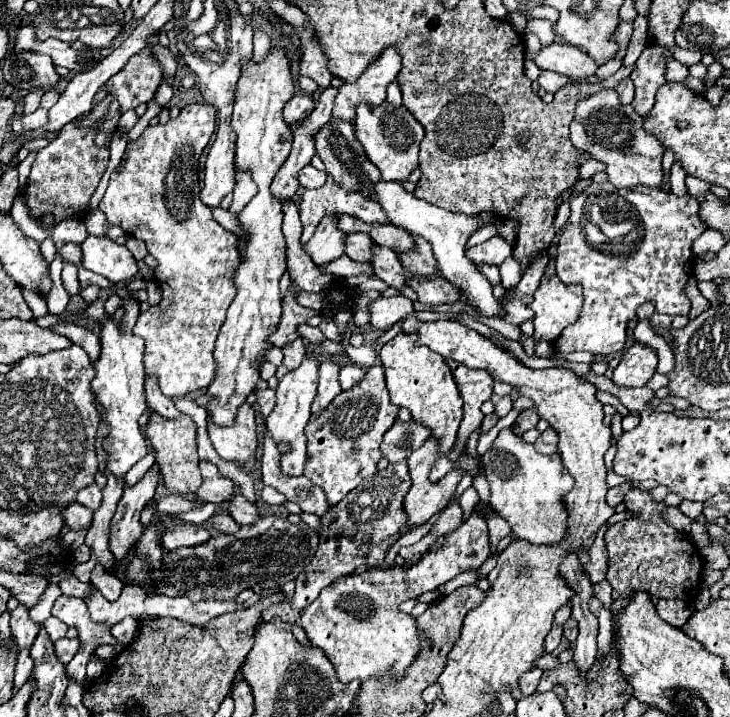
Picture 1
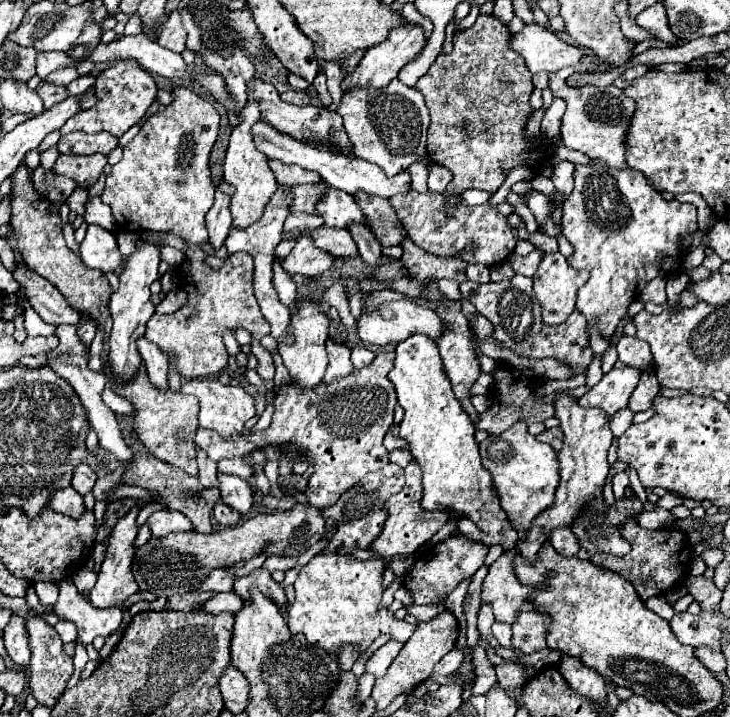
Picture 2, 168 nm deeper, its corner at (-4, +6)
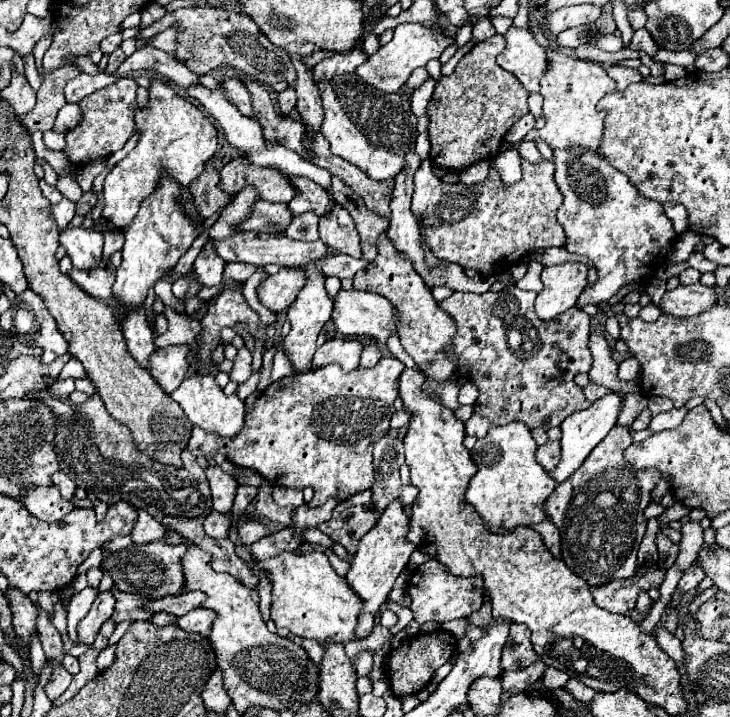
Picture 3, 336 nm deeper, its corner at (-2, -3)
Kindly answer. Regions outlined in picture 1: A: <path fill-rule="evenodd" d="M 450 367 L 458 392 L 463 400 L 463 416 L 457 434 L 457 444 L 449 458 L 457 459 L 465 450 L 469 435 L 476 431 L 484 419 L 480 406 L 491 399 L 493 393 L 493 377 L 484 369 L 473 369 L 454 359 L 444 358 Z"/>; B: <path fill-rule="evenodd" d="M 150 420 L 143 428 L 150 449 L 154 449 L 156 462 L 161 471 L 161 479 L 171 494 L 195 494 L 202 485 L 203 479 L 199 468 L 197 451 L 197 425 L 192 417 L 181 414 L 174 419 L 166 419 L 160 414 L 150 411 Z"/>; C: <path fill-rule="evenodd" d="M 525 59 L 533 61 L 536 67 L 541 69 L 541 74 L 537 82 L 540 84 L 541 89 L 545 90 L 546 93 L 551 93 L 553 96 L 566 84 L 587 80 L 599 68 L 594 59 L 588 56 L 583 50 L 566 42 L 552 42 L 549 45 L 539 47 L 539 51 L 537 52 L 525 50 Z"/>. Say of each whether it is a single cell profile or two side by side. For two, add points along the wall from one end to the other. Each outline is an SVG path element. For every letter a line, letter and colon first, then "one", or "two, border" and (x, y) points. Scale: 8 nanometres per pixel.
A: one
B: one
C: two, border (541, 70), (552, 70), (577, 80)

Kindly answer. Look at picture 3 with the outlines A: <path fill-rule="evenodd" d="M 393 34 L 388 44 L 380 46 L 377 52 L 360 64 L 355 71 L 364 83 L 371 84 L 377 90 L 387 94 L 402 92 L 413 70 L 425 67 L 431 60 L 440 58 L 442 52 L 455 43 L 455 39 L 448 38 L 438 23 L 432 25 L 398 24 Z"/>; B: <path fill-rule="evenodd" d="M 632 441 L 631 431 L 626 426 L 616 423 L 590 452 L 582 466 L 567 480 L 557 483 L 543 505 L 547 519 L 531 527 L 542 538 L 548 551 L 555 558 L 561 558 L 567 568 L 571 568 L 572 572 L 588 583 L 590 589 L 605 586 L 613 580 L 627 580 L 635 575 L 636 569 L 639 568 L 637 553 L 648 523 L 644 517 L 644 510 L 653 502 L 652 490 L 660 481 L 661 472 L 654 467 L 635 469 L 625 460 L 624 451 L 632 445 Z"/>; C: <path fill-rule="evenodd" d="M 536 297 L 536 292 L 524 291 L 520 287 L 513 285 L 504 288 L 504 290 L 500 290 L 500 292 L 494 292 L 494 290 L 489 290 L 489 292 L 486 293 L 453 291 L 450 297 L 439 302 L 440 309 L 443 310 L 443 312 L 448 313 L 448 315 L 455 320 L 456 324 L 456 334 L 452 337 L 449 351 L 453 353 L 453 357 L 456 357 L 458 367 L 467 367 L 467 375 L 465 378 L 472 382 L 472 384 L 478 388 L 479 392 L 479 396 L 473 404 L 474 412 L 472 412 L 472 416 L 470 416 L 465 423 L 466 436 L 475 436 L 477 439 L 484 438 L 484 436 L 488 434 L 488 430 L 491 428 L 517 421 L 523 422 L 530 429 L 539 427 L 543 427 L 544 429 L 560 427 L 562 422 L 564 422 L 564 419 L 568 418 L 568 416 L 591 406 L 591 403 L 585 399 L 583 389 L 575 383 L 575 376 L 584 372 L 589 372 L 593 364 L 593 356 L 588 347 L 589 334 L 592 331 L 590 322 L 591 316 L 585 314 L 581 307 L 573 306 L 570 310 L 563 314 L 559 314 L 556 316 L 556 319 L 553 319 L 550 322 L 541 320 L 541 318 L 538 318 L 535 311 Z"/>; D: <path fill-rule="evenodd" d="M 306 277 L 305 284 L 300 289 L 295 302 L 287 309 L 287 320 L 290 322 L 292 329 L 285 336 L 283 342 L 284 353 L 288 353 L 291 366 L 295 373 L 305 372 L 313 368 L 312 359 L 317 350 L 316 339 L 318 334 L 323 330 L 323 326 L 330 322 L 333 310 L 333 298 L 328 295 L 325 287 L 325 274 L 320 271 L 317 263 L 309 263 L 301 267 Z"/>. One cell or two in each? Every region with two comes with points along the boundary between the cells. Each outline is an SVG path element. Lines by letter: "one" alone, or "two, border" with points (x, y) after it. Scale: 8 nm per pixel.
A: one
B: two, border (547, 519), (555, 525), (559, 532), (561, 557)
C: one
D: one

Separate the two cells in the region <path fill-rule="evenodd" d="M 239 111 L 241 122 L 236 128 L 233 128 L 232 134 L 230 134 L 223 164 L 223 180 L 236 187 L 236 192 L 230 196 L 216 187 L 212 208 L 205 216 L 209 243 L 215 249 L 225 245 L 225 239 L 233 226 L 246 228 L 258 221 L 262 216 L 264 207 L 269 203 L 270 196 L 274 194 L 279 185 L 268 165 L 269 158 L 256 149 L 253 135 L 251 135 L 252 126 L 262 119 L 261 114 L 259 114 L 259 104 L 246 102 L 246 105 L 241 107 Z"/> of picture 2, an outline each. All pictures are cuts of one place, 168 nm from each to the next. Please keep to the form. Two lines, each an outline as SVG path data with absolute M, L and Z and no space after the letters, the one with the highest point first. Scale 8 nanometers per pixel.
M246 102L246 105L239 111L241 122L236 128L233 128L232 134L230 134L223 164L223 180L236 187L236 192L231 195L230 200L233 226L246 228L260 219L264 207L269 203L270 196L274 194L279 183L276 181L273 171L270 170L269 158L256 149L253 135L251 135L252 126L262 119L259 114L259 104Z
M216 187L212 208L208 210L205 216L209 243L215 249L225 245L225 239L228 237L230 228L233 227L230 200L230 195Z

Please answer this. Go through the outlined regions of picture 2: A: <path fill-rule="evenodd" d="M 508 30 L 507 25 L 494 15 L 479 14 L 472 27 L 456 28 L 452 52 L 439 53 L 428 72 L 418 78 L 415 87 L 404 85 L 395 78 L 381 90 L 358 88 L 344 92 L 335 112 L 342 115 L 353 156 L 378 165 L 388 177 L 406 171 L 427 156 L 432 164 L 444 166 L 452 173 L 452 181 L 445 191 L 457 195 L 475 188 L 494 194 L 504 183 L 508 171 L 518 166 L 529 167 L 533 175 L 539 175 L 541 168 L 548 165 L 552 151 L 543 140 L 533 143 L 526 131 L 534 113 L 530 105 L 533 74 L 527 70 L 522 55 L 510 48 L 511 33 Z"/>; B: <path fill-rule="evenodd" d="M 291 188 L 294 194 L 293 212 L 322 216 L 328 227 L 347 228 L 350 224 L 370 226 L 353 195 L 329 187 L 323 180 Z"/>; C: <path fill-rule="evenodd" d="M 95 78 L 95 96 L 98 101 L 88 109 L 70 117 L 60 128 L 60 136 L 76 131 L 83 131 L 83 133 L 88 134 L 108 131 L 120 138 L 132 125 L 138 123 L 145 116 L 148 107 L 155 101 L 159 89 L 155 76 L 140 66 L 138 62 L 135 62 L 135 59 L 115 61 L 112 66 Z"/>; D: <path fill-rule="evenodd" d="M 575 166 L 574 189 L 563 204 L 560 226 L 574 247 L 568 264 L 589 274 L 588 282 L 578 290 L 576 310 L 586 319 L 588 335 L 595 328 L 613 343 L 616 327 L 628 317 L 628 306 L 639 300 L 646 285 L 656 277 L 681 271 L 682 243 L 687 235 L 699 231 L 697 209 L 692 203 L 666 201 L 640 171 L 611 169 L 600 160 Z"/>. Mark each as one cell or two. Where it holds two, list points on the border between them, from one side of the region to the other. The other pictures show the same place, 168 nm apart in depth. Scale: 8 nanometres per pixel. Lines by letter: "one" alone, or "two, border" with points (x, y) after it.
A: two, border (415, 87), (423, 97), (428, 114), (426, 132), (427, 155)
B: two, border (329, 187), (324, 197), (316, 205), (316, 210), (319, 214)
C: one
D: one

